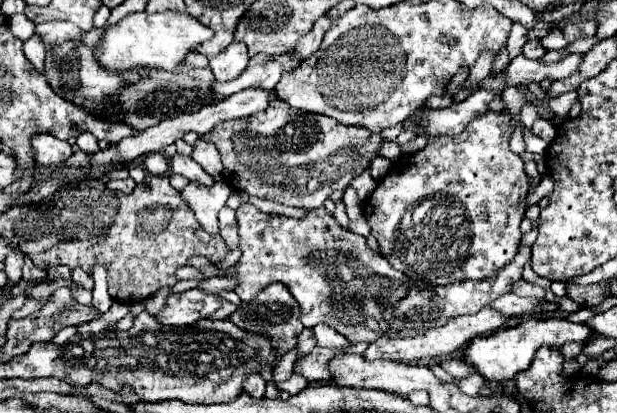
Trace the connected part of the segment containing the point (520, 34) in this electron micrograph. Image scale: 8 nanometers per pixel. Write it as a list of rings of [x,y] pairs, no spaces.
[[[514,23],[507,40],[507,50],[511,60],[522,53],[522,47],[527,41],[526,34],[526,26],[520,23]]]

